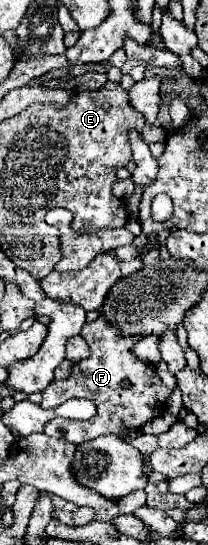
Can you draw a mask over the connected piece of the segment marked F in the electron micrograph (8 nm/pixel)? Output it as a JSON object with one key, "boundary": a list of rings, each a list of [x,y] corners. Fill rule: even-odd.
{"boundary":[[[98,318],[94,322],[86,322],[80,336],[86,340],[86,344],[90,344],[92,356],[88,360],[76,362],[70,378],[54,380],[42,392],[40,406],[42,408],[56,408],[58,404],[62,404],[70,398],[88,398],[96,404],[98,412],[94,418],[84,420],[84,422],[62,420],[62,418],[52,420],[52,422],[48,422],[48,428],[44,428],[44,434],[54,436],[54,438],[62,438],[62,440],[72,442],[76,446],[80,446],[82,442],[88,442],[96,436],[102,436],[102,434],[114,434],[114,436],[122,436],[122,438],[130,440],[126,430],[140,428],[146,422],[150,422],[152,418],[156,418],[158,414],[162,414],[172,390],[168,386],[164,386],[164,382],[158,378],[158,374],[154,372],[154,366],[136,360],[136,356],[132,354],[132,346],[140,340],[138,336],[124,338],[124,336],[120,336],[120,330],[116,326],[108,326],[102,318]],[[124,378],[130,382],[128,388],[122,386]]]}

